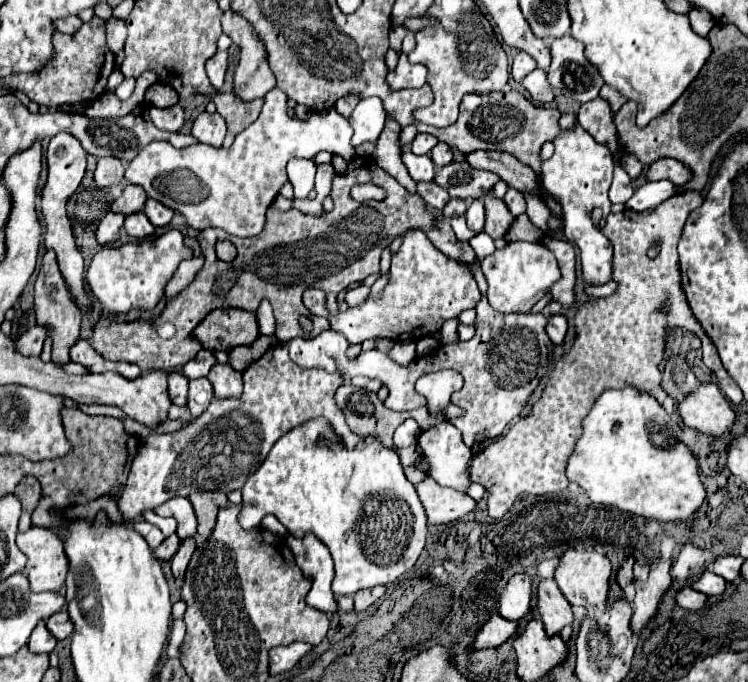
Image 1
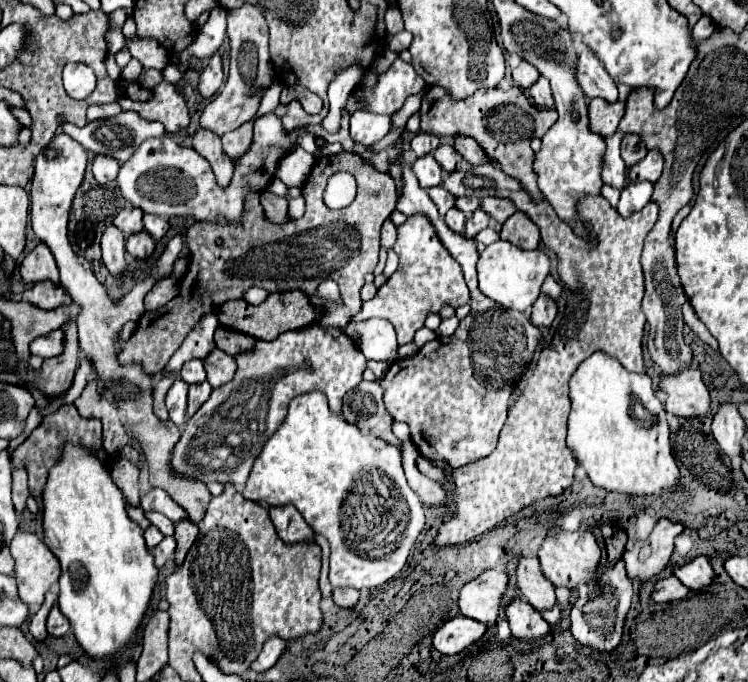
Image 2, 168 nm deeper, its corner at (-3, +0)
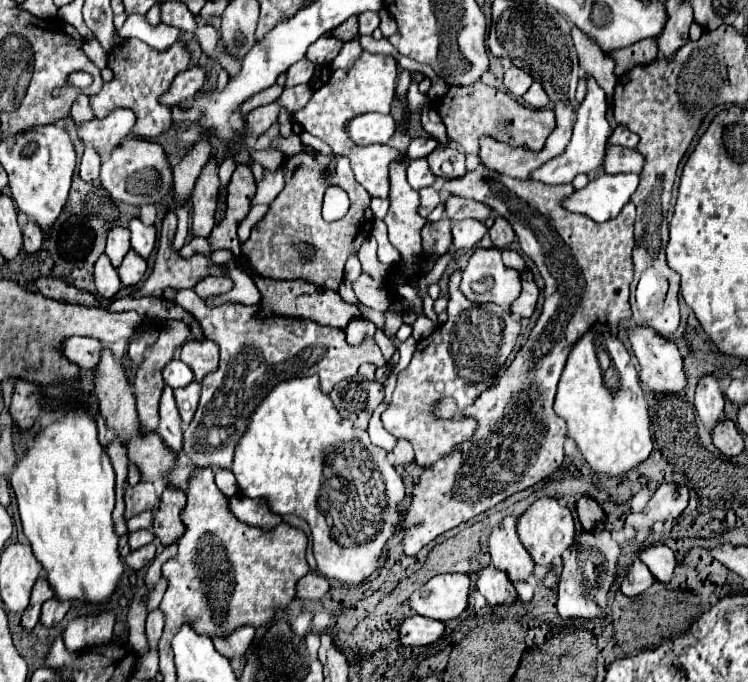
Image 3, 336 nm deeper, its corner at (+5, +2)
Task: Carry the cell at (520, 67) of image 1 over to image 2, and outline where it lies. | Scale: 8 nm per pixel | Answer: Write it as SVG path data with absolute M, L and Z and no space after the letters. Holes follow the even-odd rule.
M521 60L521 64L513 70L513 80L523 90L527 90L537 78L539 78L539 70L533 64L529 64L527 60Z

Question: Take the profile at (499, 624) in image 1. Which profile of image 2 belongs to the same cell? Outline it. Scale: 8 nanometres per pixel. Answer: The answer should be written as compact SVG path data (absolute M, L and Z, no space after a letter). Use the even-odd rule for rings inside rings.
M457 616L447 620L433 636L433 646L441 654L459 654L467 650L471 644L479 642L487 632L487 624L477 622L473 618Z

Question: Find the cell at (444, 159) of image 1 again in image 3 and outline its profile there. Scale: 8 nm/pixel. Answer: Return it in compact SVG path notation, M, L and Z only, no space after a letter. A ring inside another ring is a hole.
M441 146L437 150L433 150L433 154L429 154L427 158L429 168L435 176L453 180L453 178L461 178L467 174L465 170L465 154L459 152L455 146Z

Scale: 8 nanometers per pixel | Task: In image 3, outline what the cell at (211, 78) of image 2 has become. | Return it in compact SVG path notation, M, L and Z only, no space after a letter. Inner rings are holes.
M199 66L189 68L189 70L185 70L173 78L169 90L161 94L159 104L173 106L173 104L183 102L187 98L193 98L203 88L203 84L205 84L205 72Z

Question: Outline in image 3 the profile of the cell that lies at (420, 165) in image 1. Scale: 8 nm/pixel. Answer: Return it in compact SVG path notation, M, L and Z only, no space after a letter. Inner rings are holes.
M411 160L407 168L407 180L413 190L421 190L425 186L431 186L435 182L433 172L427 166L427 160Z

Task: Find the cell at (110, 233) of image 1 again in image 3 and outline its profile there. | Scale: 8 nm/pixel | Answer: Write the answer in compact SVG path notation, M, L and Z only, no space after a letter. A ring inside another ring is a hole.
M103 254L95 264L95 288L97 288L97 296L111 300L119 292L121 282L117 270L113 270L113 266L109 266L107 260L109 258L105 258Z

